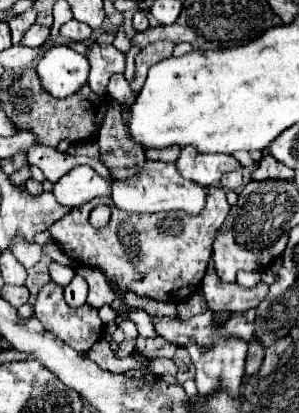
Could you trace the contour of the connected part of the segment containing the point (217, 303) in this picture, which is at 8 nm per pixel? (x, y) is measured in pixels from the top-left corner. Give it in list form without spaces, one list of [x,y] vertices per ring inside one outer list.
[[[210,259],[201,281],[201,290],[205,292],[205,300],[209,310],[229,310],[229,312],[245,312],[249,308],[259,306],[267,294],[269,286],[259,282],[255,288],[241,288],[239,284],[225,284],[217,278],[213,260]]]

